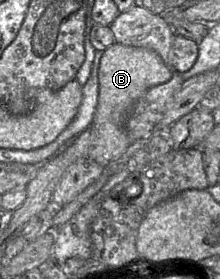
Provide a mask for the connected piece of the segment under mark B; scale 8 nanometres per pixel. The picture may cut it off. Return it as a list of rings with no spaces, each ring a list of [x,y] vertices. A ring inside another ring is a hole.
[[[113,43],[102,54],[99,64],[99,94],[96,111],[90,125],[91,145],[88,157],[103,167],[122,156],[131,144],[126,131],[126,118],[147,90],[171,80],[173,70],[153,50]]]

